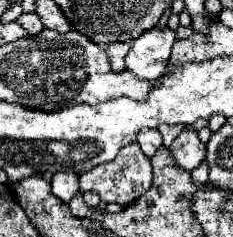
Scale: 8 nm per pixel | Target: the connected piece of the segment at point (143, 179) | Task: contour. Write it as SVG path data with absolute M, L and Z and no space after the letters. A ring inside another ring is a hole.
M130 143L122 147L114 161L98 165L86 173L80 175L80 189L82 191L94 191L100 195L104 203L118 203L118 205L130 205L136 201L152 183L152 165L150 159L144 157L140 147L136 143Z

